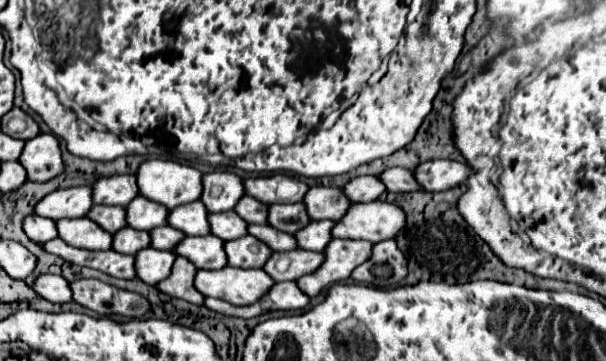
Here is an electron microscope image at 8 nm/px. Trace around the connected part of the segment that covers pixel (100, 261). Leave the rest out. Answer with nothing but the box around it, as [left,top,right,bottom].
[44,238,136,278]

